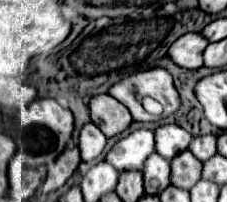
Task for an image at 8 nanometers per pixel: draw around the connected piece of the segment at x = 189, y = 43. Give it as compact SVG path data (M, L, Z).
M187 33L169 47L169 57L181 69L199 69L203 67L203 51L207 43L209 41L201 33Z

